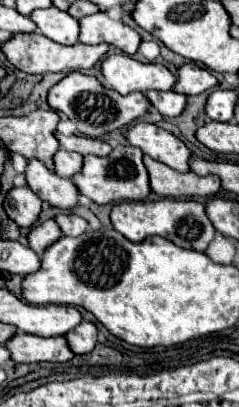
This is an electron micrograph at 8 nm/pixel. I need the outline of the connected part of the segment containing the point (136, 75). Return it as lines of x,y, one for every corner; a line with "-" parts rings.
110,55
102,63
102,85
120,95
130,91
170,91
176,77
160,63
140,63
128,55

